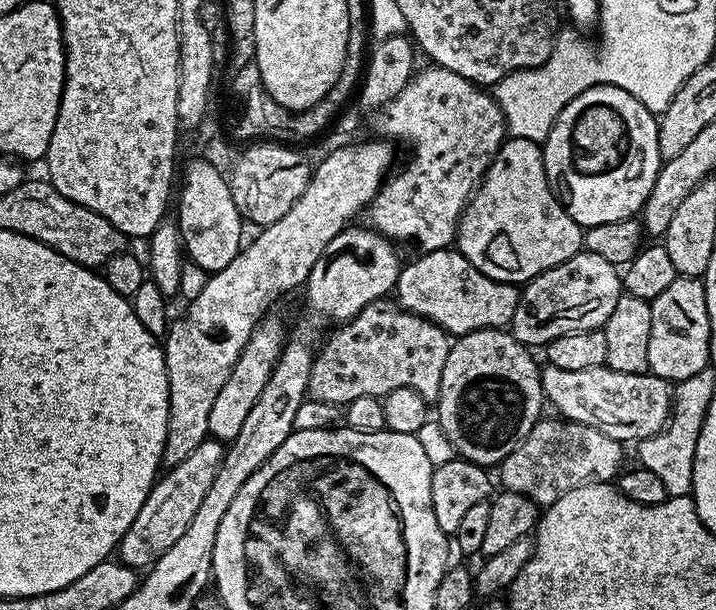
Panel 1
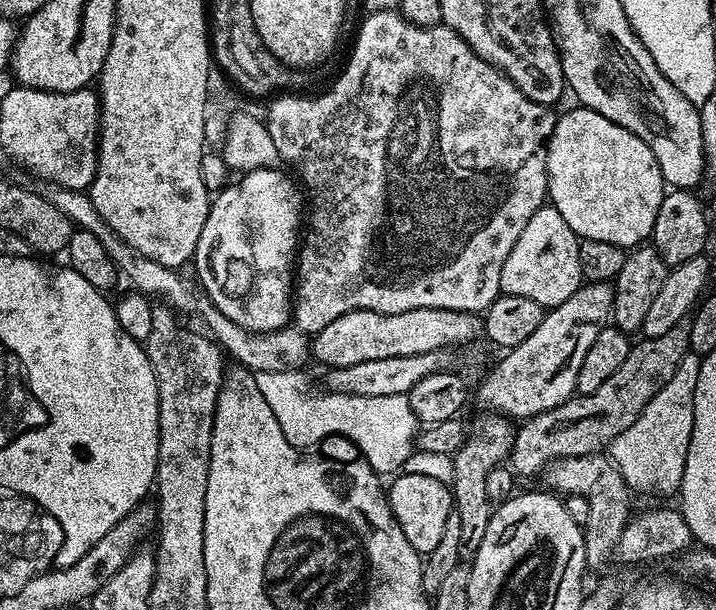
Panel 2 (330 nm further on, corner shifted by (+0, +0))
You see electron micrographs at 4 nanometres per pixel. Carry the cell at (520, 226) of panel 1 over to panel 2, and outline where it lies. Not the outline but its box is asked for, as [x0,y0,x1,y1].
[500,206,584,308]

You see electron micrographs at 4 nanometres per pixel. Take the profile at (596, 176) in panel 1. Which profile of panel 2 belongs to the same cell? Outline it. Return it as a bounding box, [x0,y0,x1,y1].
[547,107,666,250]

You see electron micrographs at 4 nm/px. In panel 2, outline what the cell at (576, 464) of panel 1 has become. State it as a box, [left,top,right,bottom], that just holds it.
[542,455,630,569]

